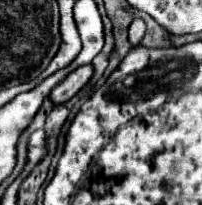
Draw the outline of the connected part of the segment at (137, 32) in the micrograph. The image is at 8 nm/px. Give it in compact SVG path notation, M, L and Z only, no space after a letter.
M136 18L128 28L128 40L132 46L140 46L142 36L144 36L144 22L140 18Z

